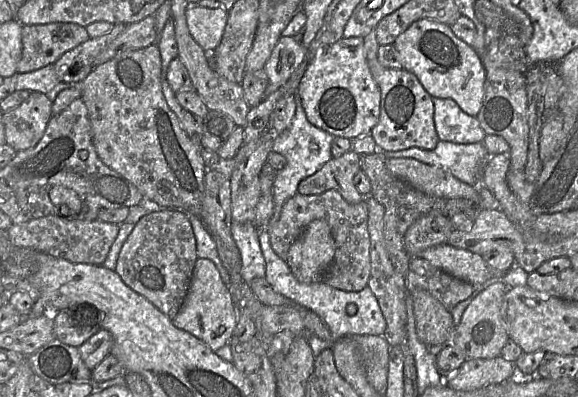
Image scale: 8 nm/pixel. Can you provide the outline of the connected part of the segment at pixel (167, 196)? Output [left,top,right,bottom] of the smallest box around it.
[81,44,206,217]

